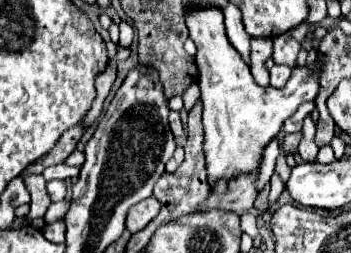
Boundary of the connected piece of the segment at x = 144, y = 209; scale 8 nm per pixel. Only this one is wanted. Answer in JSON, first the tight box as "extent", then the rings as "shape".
{"extent":[127,196,161,234],"shape":[[[151,196],[151,198],[147,198],[147,200],[139,202],[139,204],[135,204],[135,206],[129,210],[129,214],[127,214],[127,230],[129,230],[131,234],[143,230],[143,228],[159,214],[159,206],[161,206],[161,204],[157,202],[155,196]]]}

